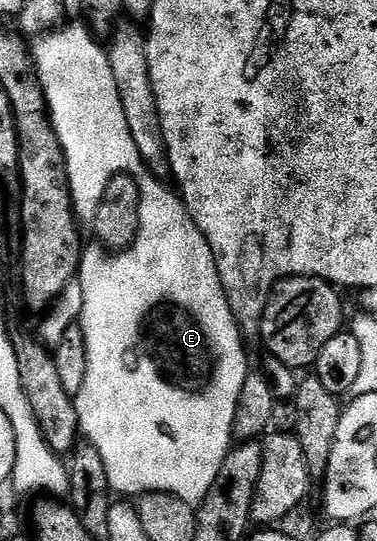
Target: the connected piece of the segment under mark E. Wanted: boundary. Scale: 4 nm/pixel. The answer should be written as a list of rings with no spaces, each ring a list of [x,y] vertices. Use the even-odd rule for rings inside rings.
[[[63,25],[61,28],[43,33],[37,39],[39,42],[35,46],[33,43],[34,73],[42,89],[42,95],[46,98],[50,127],[54,130],[58,145],[62,149],[62,157],[66,163],[66,185],[70,191],[71,199],[75,203],[90,202],[89,204],[96,204],[104,196],[104,188],[110,183],[111,178],[115,178],[118,174],[129,174],[138,183],[138,231],[133,244],[126,250],[115,253],[113,256],[101,249],[98,249],[99,251],[90,250],[87,254],[85,251],[78,263],[76,281],[82,289],[80,329],[82,340],[86,345],[84,384],[74,398],[74,410],[78,413],[78,428],[81,437],[100,454],[108,484],[115,495],[174,494],[185,502],[201,504],[209,496],[212,484],[220,473],[220,464],[224,464],[226,454],[232,448],[236,404],[240,400],[240,388],[244,388],[244,380],[248,373],[246,346],[242,343],[244,335],[237,320],[232,316],[232,308],[224,296],[224,288],[220,284],[220,276],[208,240],[202,235],[196,223],[190,219],[190,214],[186,211],[186,205],[182,203],[181,197],[173,189],[170,191],[162,183],[161,177],[148,172],[140,152],[128,132],[128,120],[124,120],[124,108],[120,104],[120,92],[116,92],[116,80],[112,76],[107,47],[103,43],[102,46],[98,43],[101,41],[95,37],[89,25],[81,25]]]

